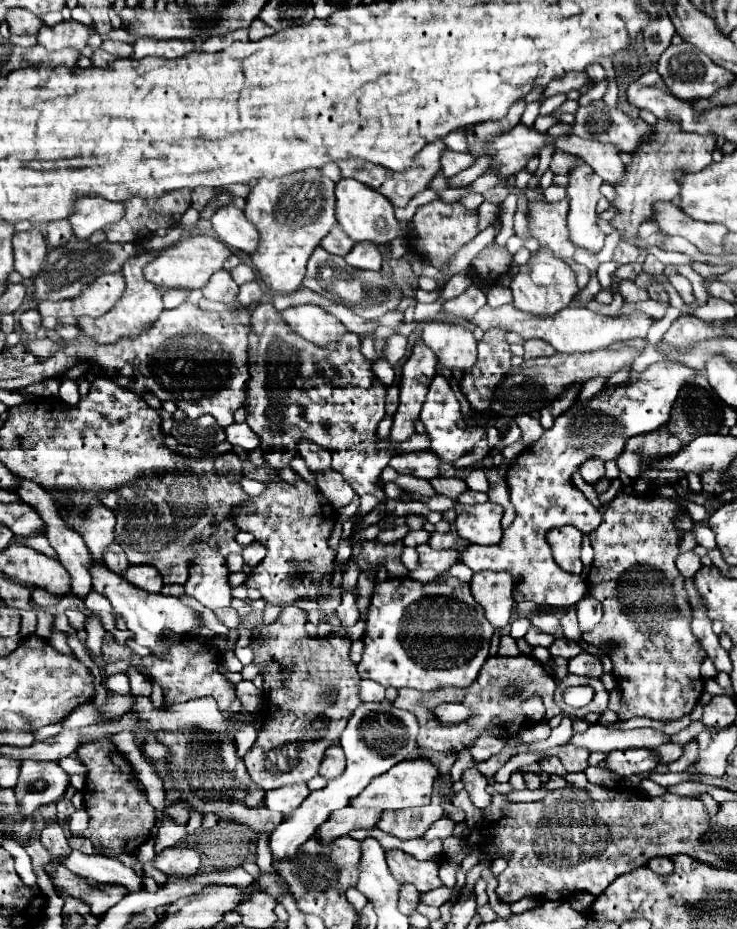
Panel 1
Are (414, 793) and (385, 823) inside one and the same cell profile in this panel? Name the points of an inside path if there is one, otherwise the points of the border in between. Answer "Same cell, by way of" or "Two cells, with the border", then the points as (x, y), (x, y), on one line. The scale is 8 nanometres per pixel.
Two cells, with the border (382, 812), (385, 812), (386, 810), (403, 810), (429, 805), (430, 798), (432, 797), (432, 792), (434, 789), (434, 780), (438, 777), (438, 774)

